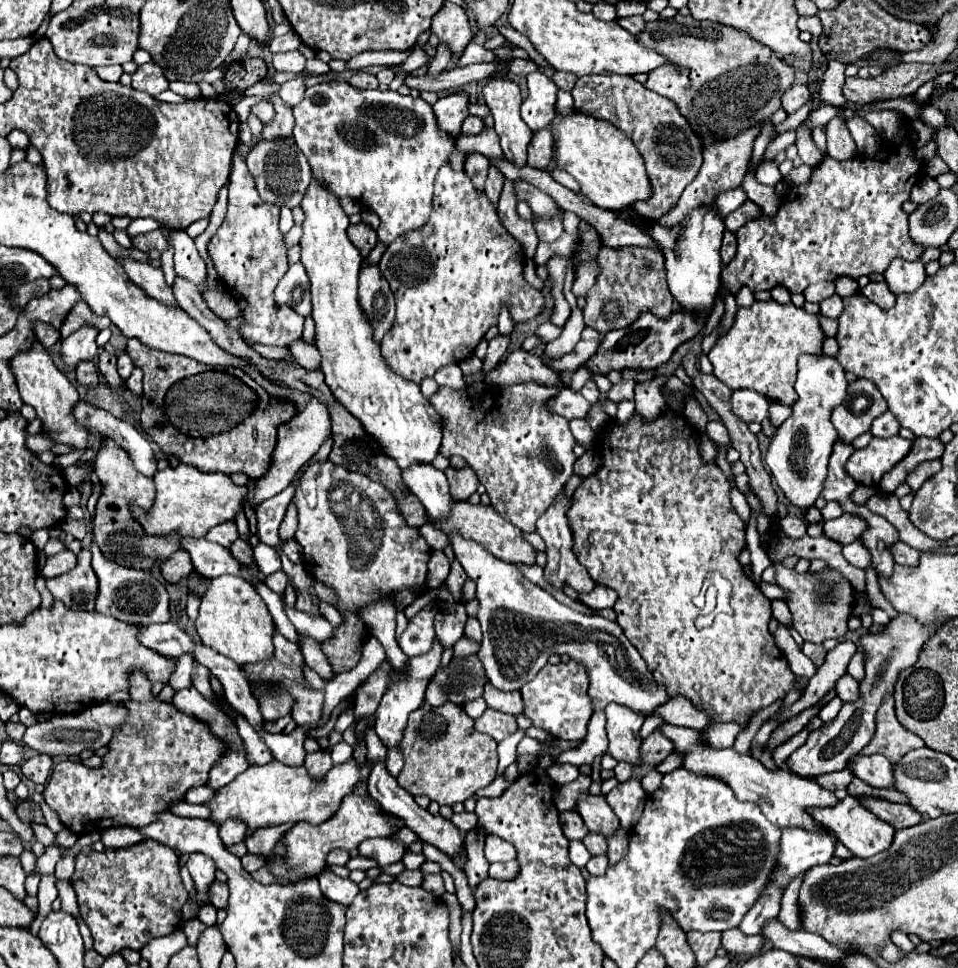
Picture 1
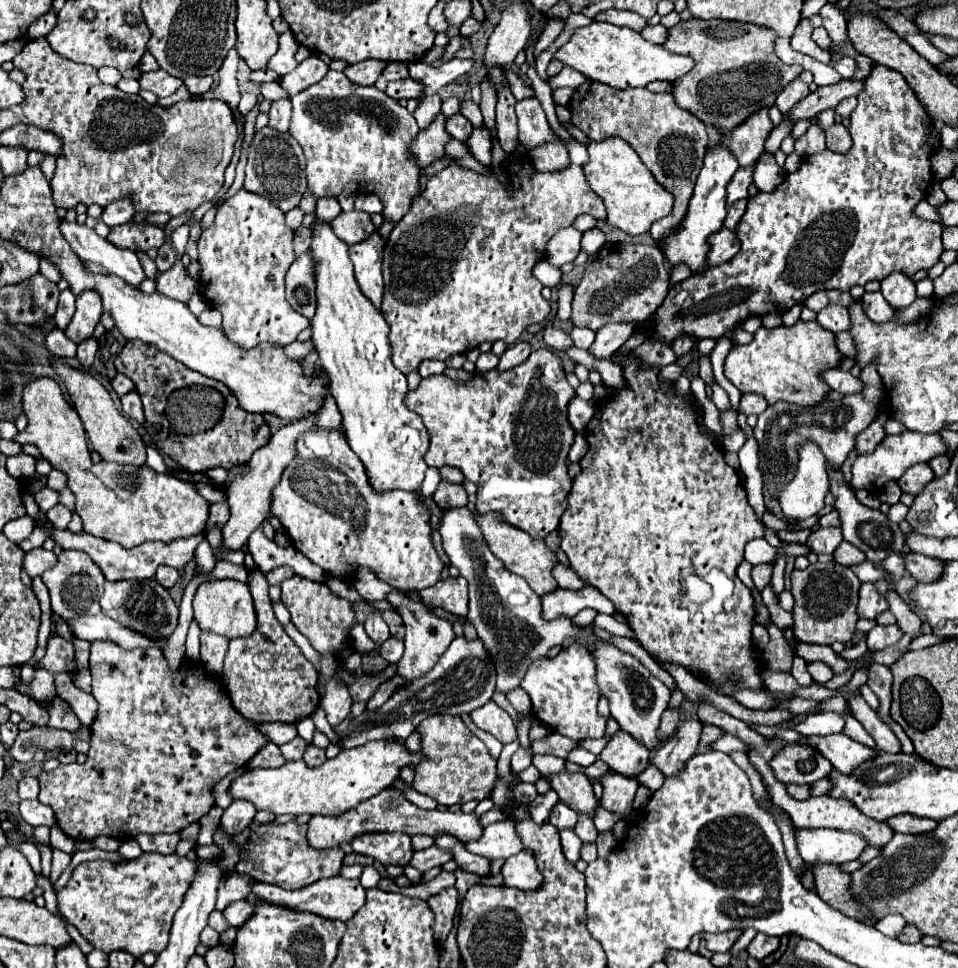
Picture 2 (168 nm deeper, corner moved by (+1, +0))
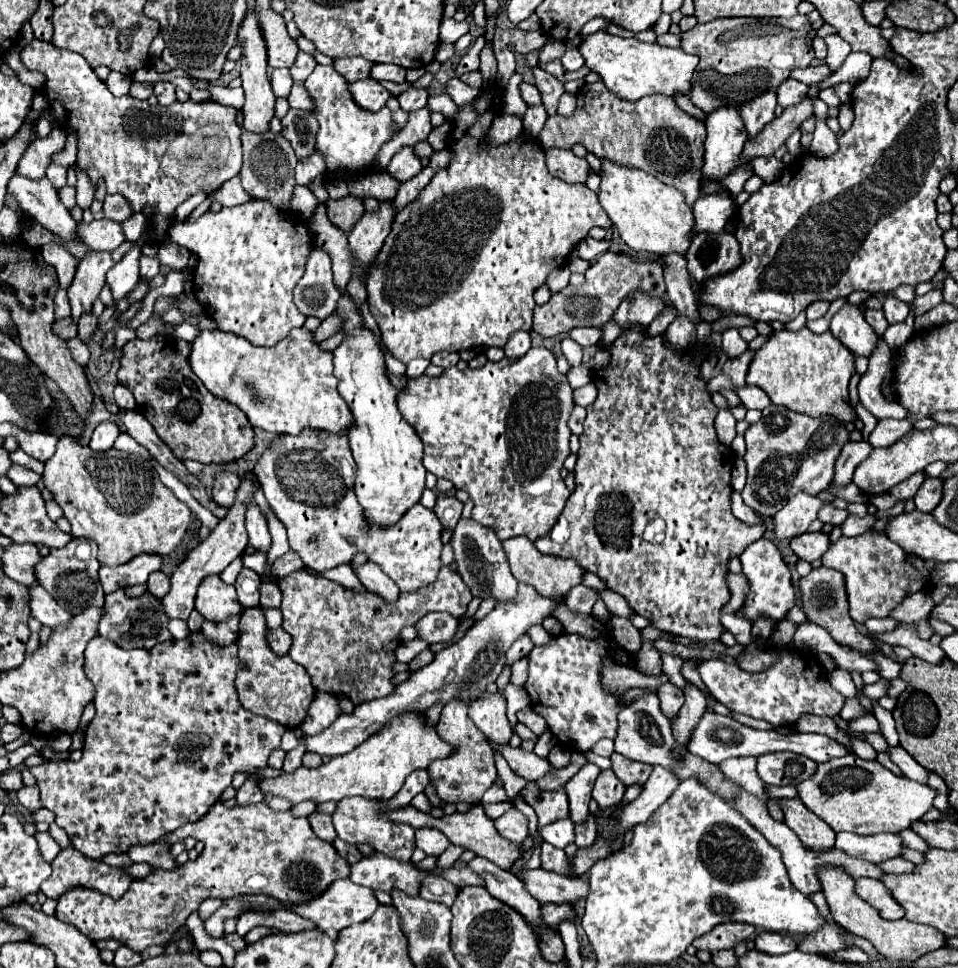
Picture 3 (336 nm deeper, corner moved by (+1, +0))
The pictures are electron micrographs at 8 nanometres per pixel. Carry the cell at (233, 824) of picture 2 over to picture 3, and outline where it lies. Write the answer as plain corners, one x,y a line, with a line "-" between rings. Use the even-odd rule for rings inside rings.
248,779
240,789
238,789
238,795
236,795
236,803
238,805
256,805
264,799
262,791
258,789
256,785
256,779

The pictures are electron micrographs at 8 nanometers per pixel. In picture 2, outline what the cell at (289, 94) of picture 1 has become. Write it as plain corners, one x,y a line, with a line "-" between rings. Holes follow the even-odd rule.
308,57
308,59
304,59
292,73
284,75
284,77
280,79
280,85
282,85
282,87
288,91
288,95
292,97
292,95
302,93
302,91
308,89
310,85
318,83
318,81
326,75
326,71
328,71
328,65
326,65
322,59
318,59
318,57

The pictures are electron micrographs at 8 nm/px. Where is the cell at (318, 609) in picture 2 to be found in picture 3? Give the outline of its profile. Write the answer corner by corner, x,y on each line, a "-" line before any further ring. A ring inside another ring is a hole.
450,567
440,569
436,583
414,593
400,593
396,603
386,603
374,593
358,595
346,591
334,581
310,575
306,569
278,579
278,587
282,591
282,627
292,635
292,647
288,651
290,657
308,671
316,691
344,693
354,701
354,705
386,697
394,691
394,683
390,679
394,675
394,649
400,643
398,633
402,627
414,625
430,611
446,611
460,617
472,601
462,577

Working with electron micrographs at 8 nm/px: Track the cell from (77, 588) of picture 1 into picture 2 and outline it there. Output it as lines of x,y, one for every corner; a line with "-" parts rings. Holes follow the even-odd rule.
62,551
58,555
58,563
42,573
42,581
50,591
50,601
52,601
52,611
62,617
76,617
84,613
100,613
100,597
104,593
104,573
100,573
100,567
84,553
84,551

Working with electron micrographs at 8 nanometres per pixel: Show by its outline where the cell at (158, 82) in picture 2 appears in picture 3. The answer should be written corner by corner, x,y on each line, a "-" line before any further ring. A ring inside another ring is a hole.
168,81
156,83
154,85
154,95
158,97
158,103
160,105
170,105
170,103
176,101
176,85
172,85

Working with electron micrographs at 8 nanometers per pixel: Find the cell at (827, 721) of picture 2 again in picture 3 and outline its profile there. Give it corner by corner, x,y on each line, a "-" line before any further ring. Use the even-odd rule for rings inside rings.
860,717
860,719
850,719
848,721
848,727
856,733
864,733
864,731
880,731
878,729
878,721
876,717

